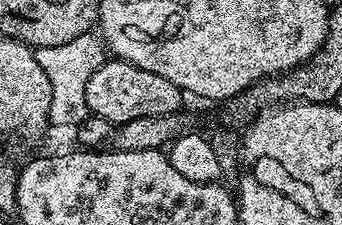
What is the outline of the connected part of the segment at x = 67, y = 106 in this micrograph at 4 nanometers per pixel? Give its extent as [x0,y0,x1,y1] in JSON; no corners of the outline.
[34,33,105,128]

